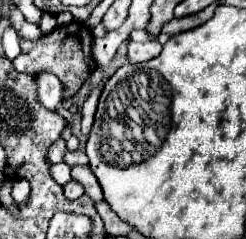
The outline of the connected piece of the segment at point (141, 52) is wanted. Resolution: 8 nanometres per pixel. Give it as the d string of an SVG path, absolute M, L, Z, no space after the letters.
M151 40L151 42L129 42L127 58L129 58L129 62L147 62L147 60L159 56L161 48L163 46L157 40Z

